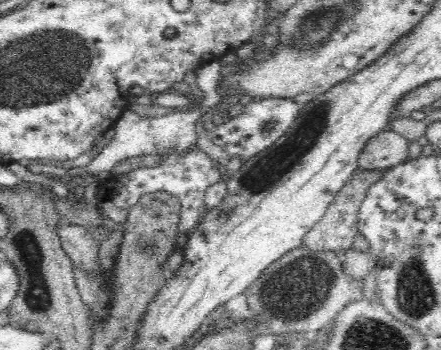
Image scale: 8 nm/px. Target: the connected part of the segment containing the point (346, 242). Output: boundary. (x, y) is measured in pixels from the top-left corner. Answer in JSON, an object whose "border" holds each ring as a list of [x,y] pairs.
{"border":[[[358,170],[340,189],[337,197],[328,205],[325,216],[307,233],[304,246],[312,251],[331,250],[338,252],[341,248],[349,248],[359,232],[358,214],[369,186],[382,176],[383,170]]]}

